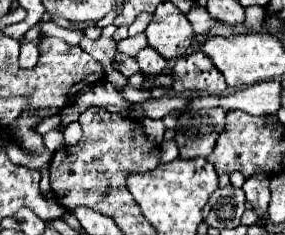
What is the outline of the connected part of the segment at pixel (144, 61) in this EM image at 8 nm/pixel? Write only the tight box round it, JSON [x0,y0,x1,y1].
[137,46,167,76]

